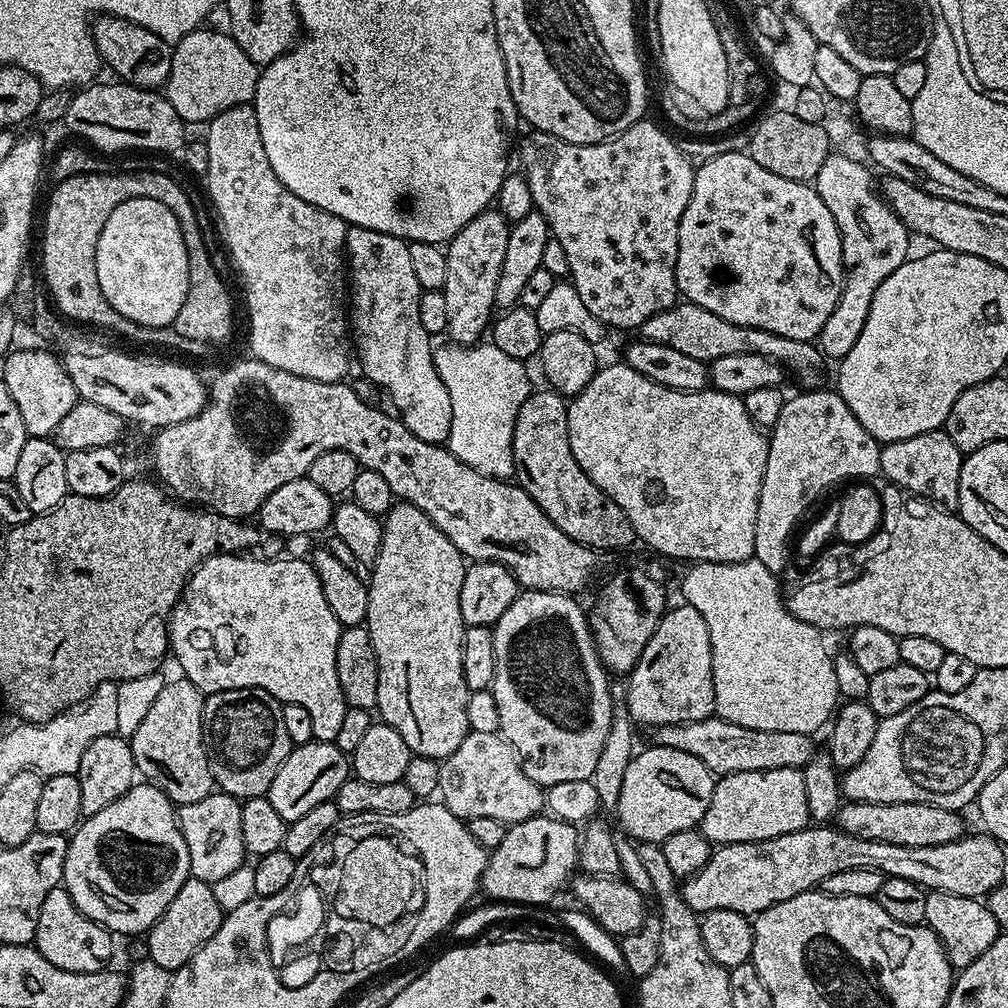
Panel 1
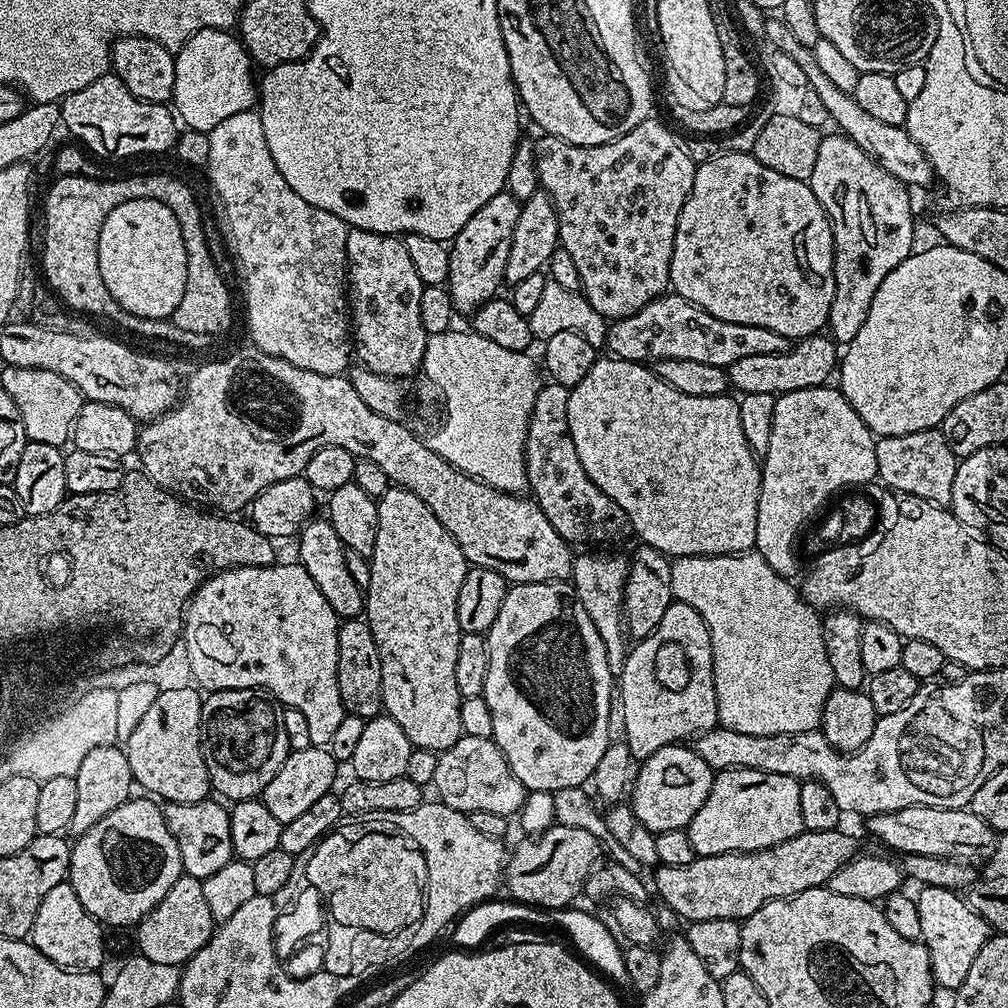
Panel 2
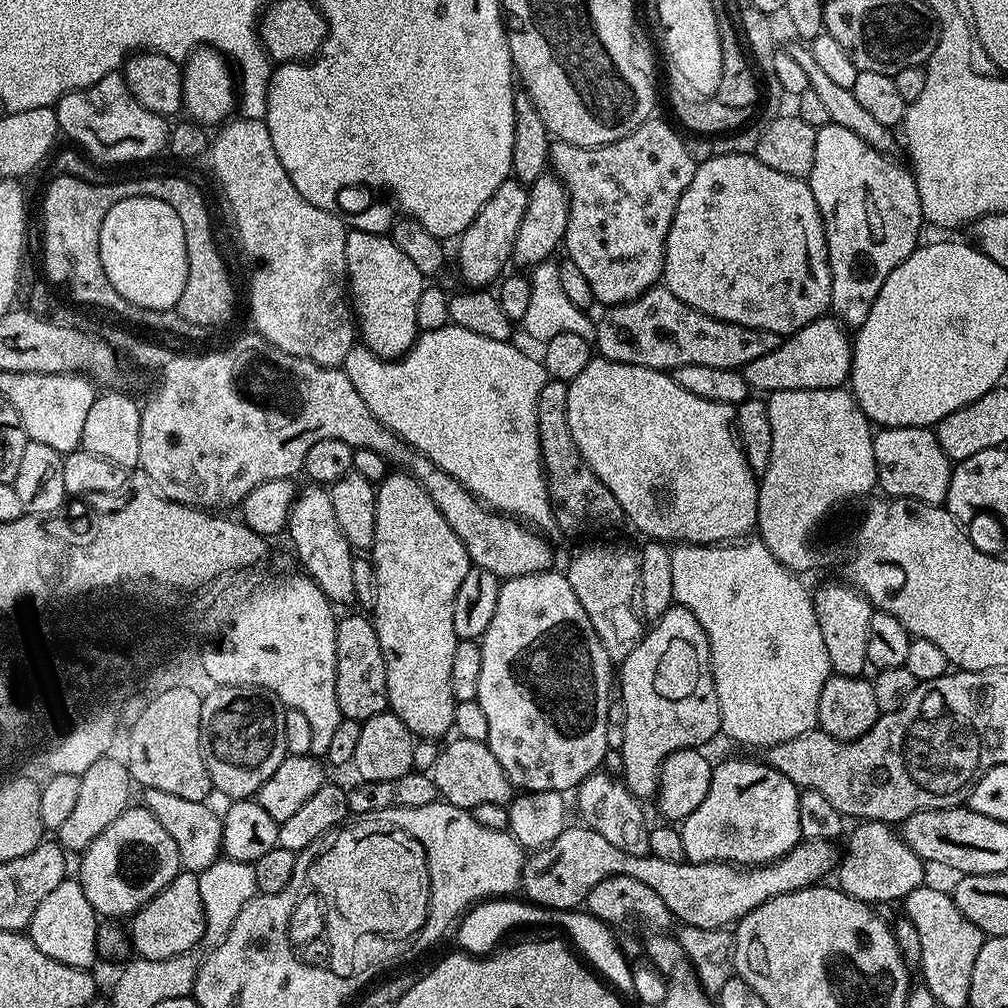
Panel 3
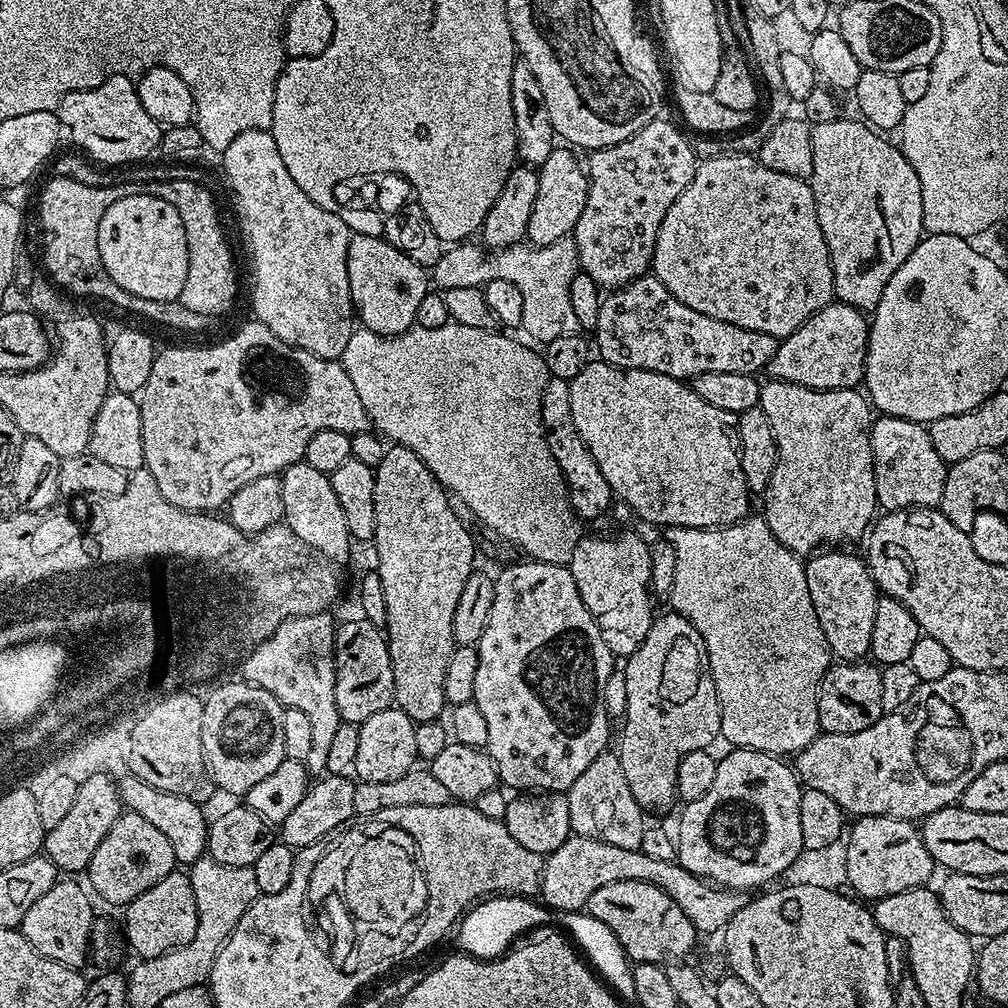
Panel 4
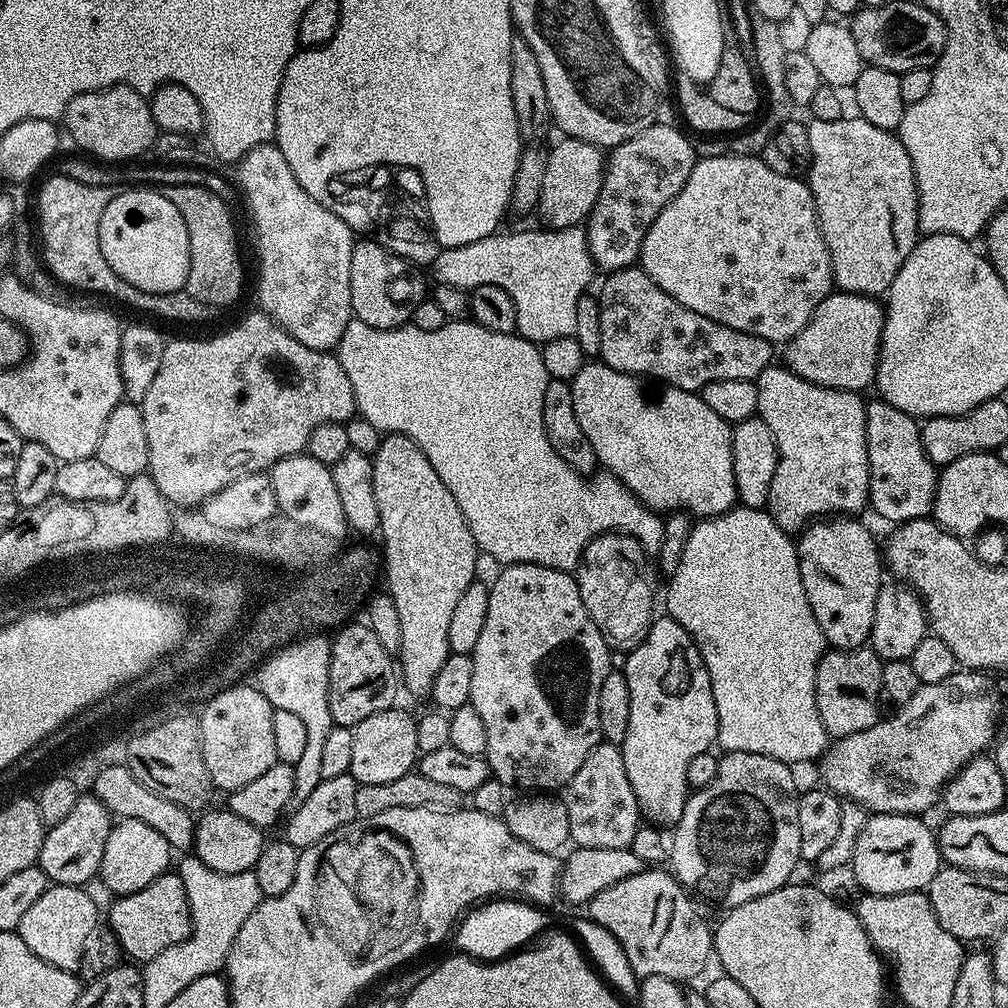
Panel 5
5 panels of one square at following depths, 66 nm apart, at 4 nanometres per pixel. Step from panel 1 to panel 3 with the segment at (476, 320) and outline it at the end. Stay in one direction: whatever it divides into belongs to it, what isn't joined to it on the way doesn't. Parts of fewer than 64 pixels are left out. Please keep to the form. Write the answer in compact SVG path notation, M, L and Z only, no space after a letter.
M515 178L506 179L502 186L498 186L498 190L494 190L494 194L490 194L488 201L480 207L476 217L465 226L463 232L459 233L460 249L456 252L456 260L460 263L461 278L468 283L465 285L491 285L488 283L492 279L495 281L505 271L504 267L509 267L514 238L518 238L518 226L526 215L527 201L528 188Z

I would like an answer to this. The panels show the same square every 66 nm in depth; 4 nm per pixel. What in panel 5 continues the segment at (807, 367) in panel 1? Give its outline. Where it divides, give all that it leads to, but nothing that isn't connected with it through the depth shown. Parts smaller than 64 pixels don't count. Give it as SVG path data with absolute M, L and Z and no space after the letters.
M639 266L619 268L616 272L607 273L605 280L608 281L601 286L600 292L598 291L598 299L600 301L600 321L602 322L602 350L600 351L599 359L603 361L603 363L609 364L614 370L618 370L619 372L629 372L631 376L651 378L653 381L659 382L661 385L673 384L675 388L681 388L687 392L699 393L700 389L705 388L710 382L722 382L722 378L742 378L743 380L756 381L762 374L762 370L773 367L773 341L762 338L761 336L755 336L754 334L746 334L742 330L734 330L730 326L714 322L710 318L706 318L702 314L698 314L694 310L682 306L682 302L670 298L670 294L666 294L666 290L659 288L659 286L647 276L643 268Z

